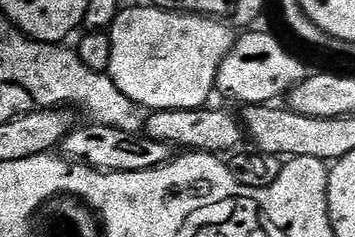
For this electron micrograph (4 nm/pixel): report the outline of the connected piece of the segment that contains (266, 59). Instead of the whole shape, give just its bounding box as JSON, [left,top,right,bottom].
[216,32,306,106]

